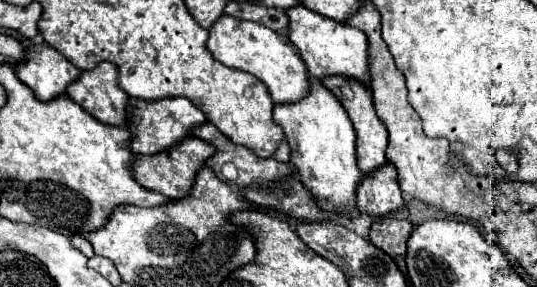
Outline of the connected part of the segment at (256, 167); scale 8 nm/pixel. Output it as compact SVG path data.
M202 123L202 125L194 127L194 129L190 131L190 135L200 137L202 141L210 143L210 145L216 149L214 155L212 155L210 159L206 159L206 165L216 173L216 177L218 177L220 181L226 181L226 179L220 175L220 167L222 167L224 163L234 163L234 165L236 165L238 177L236 177L236 181L230 183L230 185L234 185L234 187L244 189L244 187L254 187L254 185L268 185L268 183L274 183L274 181L278 181L278 179L282 179L282 177L286 177L286 175L292 173L292 169L290 169L288 163L278 163L278 161L272 159L272 157L270 157L270 159L262 159L262 157L258 157L252 149L242 147L242 145L234 145L234 143L232 143L228 137L224 137L212 123Z

